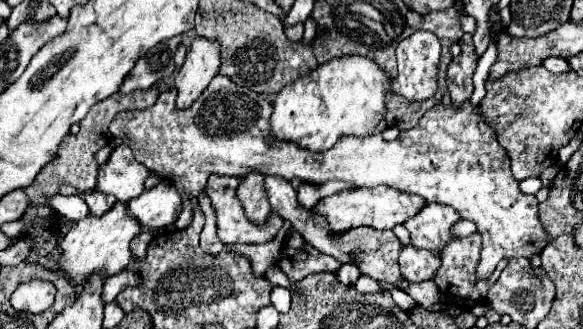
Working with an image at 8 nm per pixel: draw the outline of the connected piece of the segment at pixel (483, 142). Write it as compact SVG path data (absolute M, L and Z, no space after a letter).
M216 75L210 85L204 89L204 93L194 101L188 109L176 109L176 89L162 91L158 95L158 101L142 111L124 111L114 117L110 123L112 137L120 139L124 145L128 145L142 165L146 165L152 173L160 175L162 179L168 179L174 183L174 187L184 197L184 211L180 213L178 221L174 223L176 229L186 229L192 223L192 207L188 201L188 195L198 195L200 189L204 189L208 177L212 173L224 177L244 177L250 171L258 171L264 175L280 175L288 181L294 177L300 177L306 183L326 183L332 179L338 181L350 181L358 187L378 187L388 185L394 189L400 189L404 193L414 193L424 197L426 201L434 203L446 203L454 207L464 219L470 219L476 223L478 231L482 233L482 257L478 265L478 277L490 277L500 259L510 257L534 257L544 251L544 247L550 243L548 233L540 225L538 219L538 199L534 195L522 195L516 179L510 173L510 159L504 147L496 141L496 131L480 117L478 107L474 107L470 101L464 101L464 107L456 109L454 105L444 107L442 103L434 105L424 113L424 117L418 121L416 127L408 131L400 131L398 139L384 141L380 135L356 139L356 137L344 137L338 141L332 149L324 153L314 153L308 149L302 149L294 143L274 143L272 147L266 143L266 137L270 133L270 115L272 115L272 103L268 97L258 95L246 87L234 85L228 77Z

